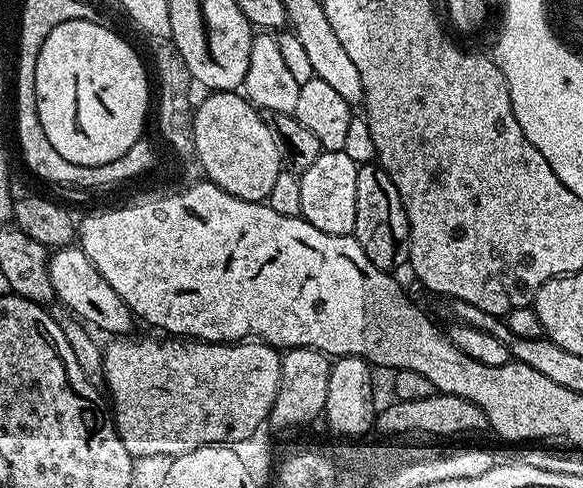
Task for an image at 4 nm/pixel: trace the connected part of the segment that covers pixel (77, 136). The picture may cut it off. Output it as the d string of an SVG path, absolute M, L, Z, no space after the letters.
M85 19L63 21L53 27L53 31L49 31L49 39L41 43L35 68L35 102L39 122L41 127L45 127L45 135L49 135L49 143L53 143L53 148L64 159L69 159L69 163L85 167L113 163L113 159L121 159L133 143L141 140L143 124L147 121L147 104L153 101L152 86L147 86L148 66L147 69L143 66L142 59L125 38L118 37L105 26Z

